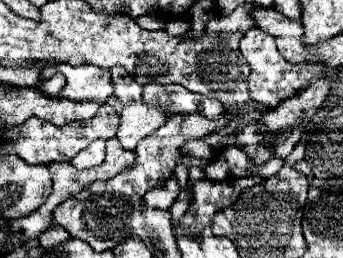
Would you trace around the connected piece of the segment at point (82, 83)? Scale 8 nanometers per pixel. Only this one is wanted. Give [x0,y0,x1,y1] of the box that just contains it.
[41,64,113,104]

